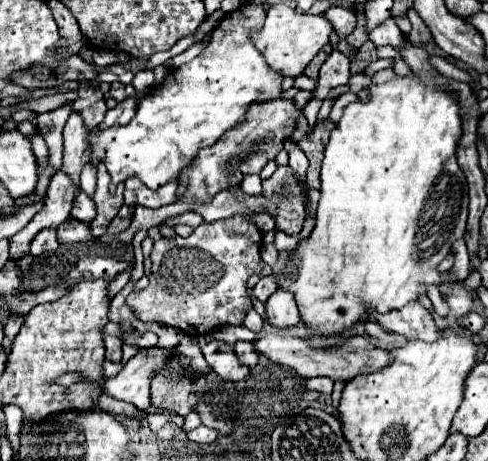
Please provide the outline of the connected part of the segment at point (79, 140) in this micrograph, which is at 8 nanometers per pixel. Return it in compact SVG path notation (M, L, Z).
M73 112L63 128L63 140L65 140L65 152L63 152L63 170L73 178L73 182L79 182L81 168L91 158L91 146L89 146L89 134L83 118L79 112Z

